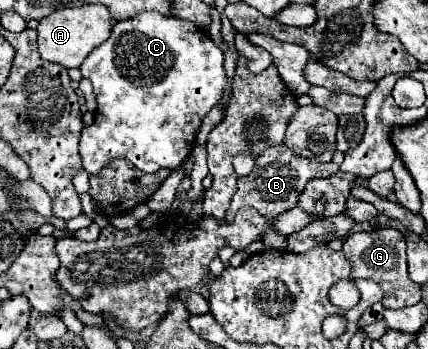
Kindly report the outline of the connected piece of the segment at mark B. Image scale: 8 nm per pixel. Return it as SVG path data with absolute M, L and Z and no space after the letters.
M276 146L276 148L264 150L264 154L260 154L256 158L256 164L254 164L252 172L238 178L238 190L236 190L236 194L234 194L232 202L230 202L226 222L232 222L234 214L242 206L252 206L262 216L274 218L274 216L278 216L278 214L282 214L282 212L296 206L296 200L298 200L298 196L304 190L308 180L328 178L328 176L332 176L336 172L338 172L338 164L334 164L334 162L320 164L320 162L312 162L308 158L300 158L300 156L292 154L292 150L288 150L286 146Z

